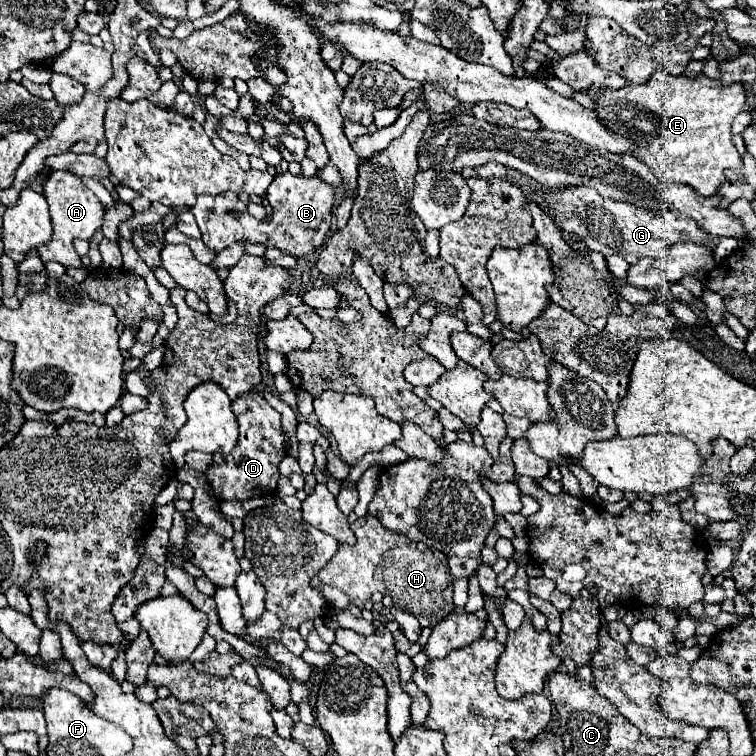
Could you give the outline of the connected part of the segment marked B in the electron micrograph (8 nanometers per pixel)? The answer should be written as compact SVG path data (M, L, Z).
M278 173L270 185L270 205L272 219L259 221L249 214L248 208L237 193L228 191L220 195L198 195L192 213L202 231L202 241L212 251L222 251L232 243L260 243L268 249L280 249L296 259L306 257L316 251L330 229L334 187L326 185L318 177L296 177L292 173Z

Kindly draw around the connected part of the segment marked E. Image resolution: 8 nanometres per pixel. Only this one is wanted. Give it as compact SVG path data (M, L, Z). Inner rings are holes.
M656 71L648 83L598 93L594 103L604 127L632 139L632 155L646 163L658 179L684 183L702 197L712 197L724 183L724 171L738 169L742 163L730 133L732 119L746 107L742 83L722 85L706 75L688 79Z

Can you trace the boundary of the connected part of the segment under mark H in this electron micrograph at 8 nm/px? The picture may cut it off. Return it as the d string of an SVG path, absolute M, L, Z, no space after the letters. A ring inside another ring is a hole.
M372 515L356 519L350 529L356 535L356 545L338 547L338 553L318 573L318 579L324 585L338 587L360 609L364 609L364 601L370 599L376 591L390 595L394 607L418 617L420 629L434 627L454 611L452 577L446 567L446 557L440 551L384 529L380 519Z

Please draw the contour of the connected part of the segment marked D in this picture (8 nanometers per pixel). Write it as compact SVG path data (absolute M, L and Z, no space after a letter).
M248 391L232 401L232 413L240 425L240 437L236 447L228 453L214 453L214 463L206 471L206 479L212 485L212 491L218 499L252 499L270 495L276 491L278 483L278 465L286 455L284 435L280 413L268 405L262 393Z

